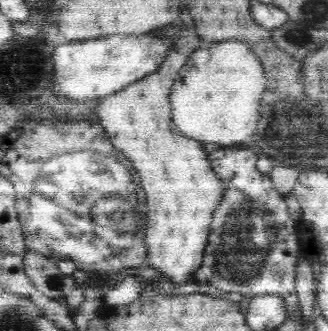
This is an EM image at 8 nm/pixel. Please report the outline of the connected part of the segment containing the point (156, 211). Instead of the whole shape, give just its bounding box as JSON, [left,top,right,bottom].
[91,50,225,285]

